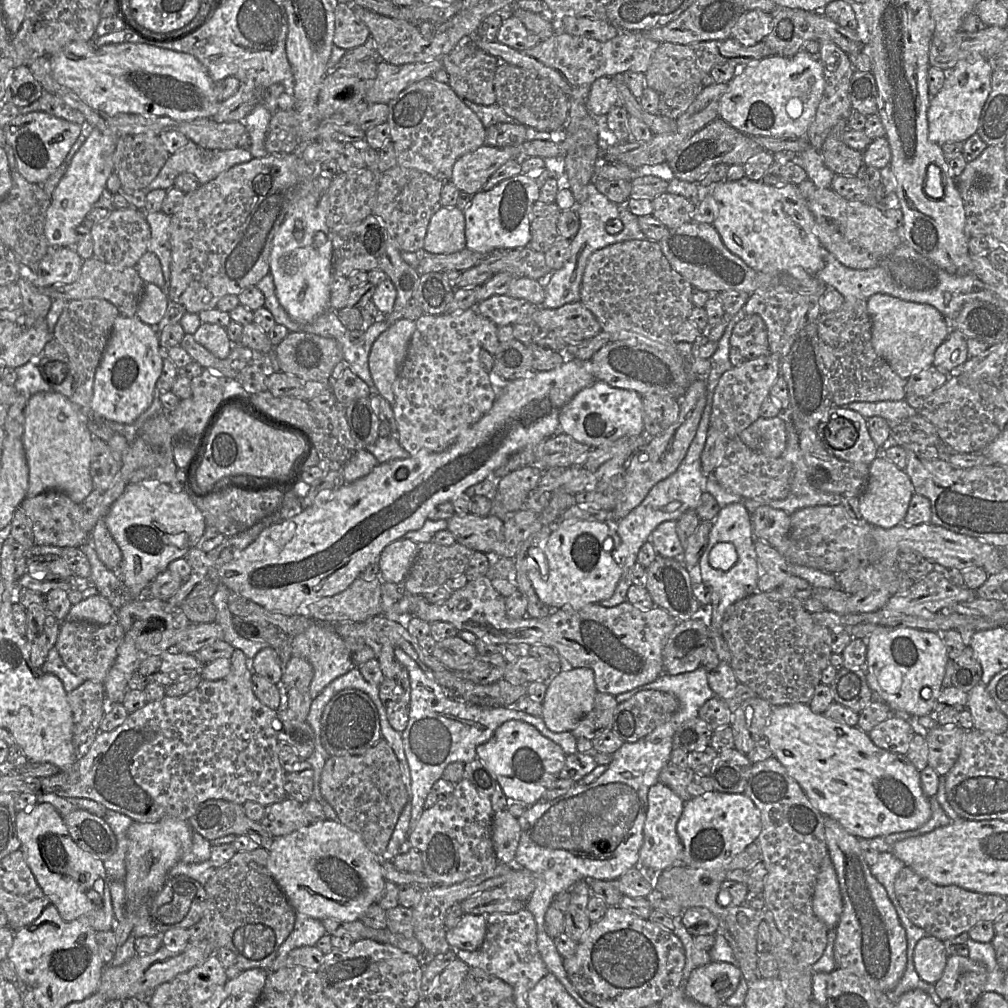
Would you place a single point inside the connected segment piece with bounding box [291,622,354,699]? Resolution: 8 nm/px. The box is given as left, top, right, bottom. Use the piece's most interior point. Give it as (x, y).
(320, 645)

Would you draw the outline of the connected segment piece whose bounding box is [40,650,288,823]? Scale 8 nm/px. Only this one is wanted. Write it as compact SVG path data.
M234 650L230 660L230 672L223 679L202 680L195 690L184 696L165 696L159 701L147 703L143 708L129 714L125 722L116 729L109 732L99 732L89 751L84 756L80 756L73 766L57 775L40 778L42 792L64 798L87 798L104 805L108 810L125 814L134 822L140 823L155 823L167 817L188 821L200 804L208 800L226 800L240 805L251 801L266 807L286 799L288 796L284 790L284 784L287 773L282 768L278 757L277 712L262 704L254 695L251 682L252 664L244 653L240 650Z

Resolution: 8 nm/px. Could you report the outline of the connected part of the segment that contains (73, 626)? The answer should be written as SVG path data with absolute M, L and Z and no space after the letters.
M64 621L60 624L55 647L63 663L72 673L85 680L103 683L116 660L124 636L124 629L117 622L97 625L87 621Z

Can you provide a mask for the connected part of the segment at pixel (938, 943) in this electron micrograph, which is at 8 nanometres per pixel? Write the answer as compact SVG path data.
M927 935L921 938L914 949L913 961L919 977L935 984L942 976L949 955L944 943L938 938Z

